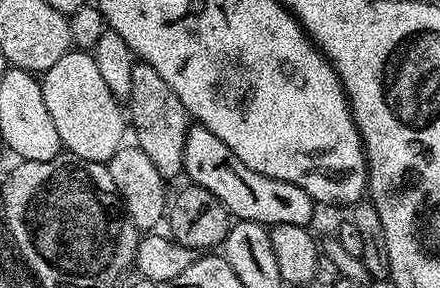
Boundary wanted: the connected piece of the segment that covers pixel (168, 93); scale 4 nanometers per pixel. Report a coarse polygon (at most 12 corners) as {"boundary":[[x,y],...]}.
{"boundary":[[147,62],[132,68],[134,145],[183,174],[189,115]]}

